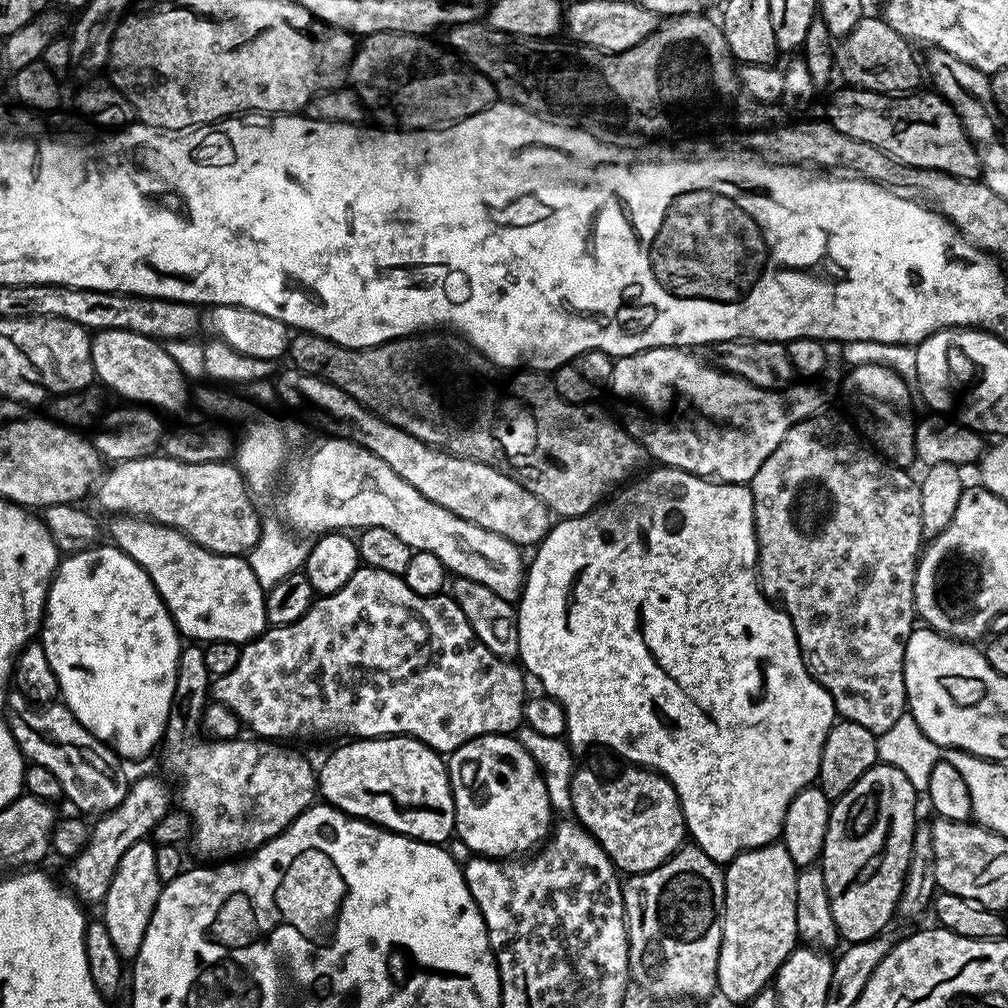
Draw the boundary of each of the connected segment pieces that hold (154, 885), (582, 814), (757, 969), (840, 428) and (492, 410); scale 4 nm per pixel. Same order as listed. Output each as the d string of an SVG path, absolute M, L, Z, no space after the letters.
M148 838L134 842L134 846L122 854L118 870L114 870L114 878L110 878L110 890L106 890L106 898L102 901L104 925L118 954L126 962L135 961L138 950L142 950L142 938L146 938L146 926L150 926L161 887L156 865L156 844Z
M577 767L570 782L571 815L591 832L621 873L649 872L662 866L685 843L684 812L666 777L651 768L625 769L613 780L603 780L594 769Z
M780 842L740 852L724 868L724 925L716 986L719 995L733 1000L736 1006L743 1006L747 1000L754 998L754 994L769 987L775 981L782 962L786 962L786 958L790 958L790 954L798 946L794 906L797 871L796 863L790 858L790 854L786 854L783 843Z
M817 414L807 420L799 420L791 425L786 438L762 462L758 474L750 481L752 501L754 502L754 522L756 523L756 550L758 553L758 579L764 595L769 600L778 601L779 607L788 613L794 626L796 641L808 672L826 689L834 702L837 713L850 722L858 722L858 726L866 726L866 730L874 733L885 732L906 714L908 695L904 681L904 655L906 642L917 623L916 599L914 598L914 582L916 581L916 561L922 551L926 537L922 530L922 498L920 485L912 472L889 464L883 456L877 454L863 439L856 437L856 432L840 416Z
M300 330L291 337L288 356L291 363L302 369L307 376L320 376L323 380L328 380L334 386L338 386L338 390L346 390L346 394L350 394L359 404L369 408L375 416L381 416L386 422L406 430L406 434L426 442L432 448L438 448L441 452L449 452L467 460L477 460L483 464L495 464L497 468L511 474L524 487L529 488L548 507L549 513L560 518L581 516L591 512L613 489L631 481L641 471L639 468L643 466L644 460L646 461L644 447L633 438L619 419L611 420L602 409L596 408L600 406L595 403L571 404L556 393L555 383L547 375L535 370L520 370L515 374L505 375L508 376L505 380L496 380L496 375L498 375L496 365L491 364L477 348L472 347L467 340L456 334L413 334L411 336L401 336L398 340L387 340L386 343L373 348L347 348L313 332Z

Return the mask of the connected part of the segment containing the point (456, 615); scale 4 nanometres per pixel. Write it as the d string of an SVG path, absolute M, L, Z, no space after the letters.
M361 566L356 569L350 582L346 582L346 586L342 586L337 592L331 592L329 596L320 596L313 600L310 610L302 618L298 618L298 622L290 622L286 626L277 628L269 626L258 638L243 645L238 658L238 666L234 666L230 674L222 674L213 679L210 696L215 703L230 706L230 710L234 710L241 725L247 731L248 728L252 731L249 733L260 738L271 738L276 742L283 741L283 736L296 736L299 732L308 732L313 728L316 732L329 732L332 736L344 736L340 738L375 740L378 736L413 736L415 740L421 740L438 753L451 754L466 742L479 736L512 734L521 727L526 699L524 680L526 681L526 676L519 663L496 656L479 641L470 622L459 608L458 602L453 600L451 595L414 594L414 590L406 586L403 576L395 576L386 570Z

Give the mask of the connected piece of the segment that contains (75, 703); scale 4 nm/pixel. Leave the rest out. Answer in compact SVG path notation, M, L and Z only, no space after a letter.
M104 547L87 548L81 552L65 555L61 559L56 574L52 578L52 584L48 588L48 600L44 604L44 622L38 633L38 643L46 650L46 659L50 662L54 674L58 678L60 696L63 703L67 704L69 710L74 714L74 718L78 718L78 722L82 722L82 726L86 726L90 730L90 734L94 734L102 743L114 749L117 756L125 761L140 760L143 756L150 755L155 748L157 751L158 745L164 739L168 727L168 715L172 712L182 637L167 606L164 605L164 599L158 594L154 582L146 574L146 570L142 570L142 566L138 566L138 562L131 560L120 548Z

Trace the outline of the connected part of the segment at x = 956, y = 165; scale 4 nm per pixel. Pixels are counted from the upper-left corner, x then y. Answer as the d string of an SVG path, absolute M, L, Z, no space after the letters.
M844 86L833 98L826 119L842 134L858 138L858 142L870 142L870 146L878 146L878 150L904 164L942 170L963 180L977 179L981 175L980 158L968 137L968 131L943 96L932 90L927 91L896 95Z

